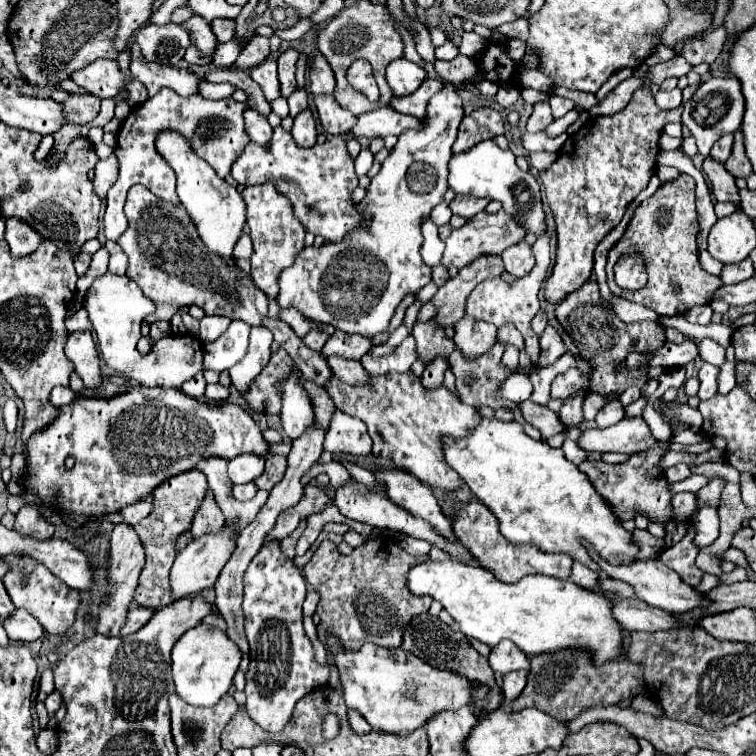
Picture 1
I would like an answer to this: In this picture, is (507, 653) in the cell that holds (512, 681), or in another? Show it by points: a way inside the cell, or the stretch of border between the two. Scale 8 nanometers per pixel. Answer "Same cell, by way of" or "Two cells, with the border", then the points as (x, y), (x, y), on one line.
Two cells, with the border (503, 675), (510, 671), (528, 671)

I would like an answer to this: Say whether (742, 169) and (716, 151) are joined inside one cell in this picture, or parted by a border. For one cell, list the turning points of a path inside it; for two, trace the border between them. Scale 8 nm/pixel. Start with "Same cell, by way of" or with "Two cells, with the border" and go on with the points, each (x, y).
Two cells, with the border (724, 163), (729, 159), (729, 156), (731, 155), (732, 145), (734, 144), (734, 134)

